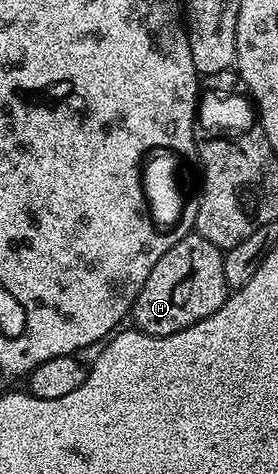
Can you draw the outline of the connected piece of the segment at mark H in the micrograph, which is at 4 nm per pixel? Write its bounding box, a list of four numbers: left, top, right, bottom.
[129,235,229,336]

